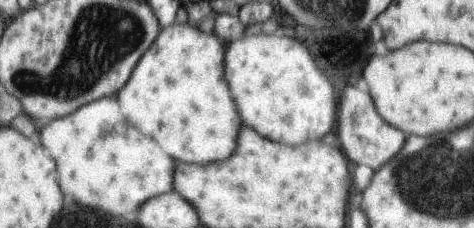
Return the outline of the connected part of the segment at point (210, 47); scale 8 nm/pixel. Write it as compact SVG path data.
M190 22L184 24L171 24L161 32L161 36L157 38L157 44L153 44L153 48L149 48L149 52L145 54L145 60L141 60L141 64L137 66L137 72L133 72L133 80L127 84L125 92L121 92L121 108L125 108L125 116L127 120L132 123L138 130L141 130L143 134L149 134L152 140L161 146L161 148L175 160L186 162L189 164L213 164L213 162L221 162L221 160L227 160L235 154L237 150L237 138L239 138L239 130L243 126L241 122L241 116L237 112L237 104L231 96L231 88L227 84L227 78L225 78L225 52L227 51L227 45L224 40L221 40L220 36L217 36L214 32L203 32L199 25L191 24Z

